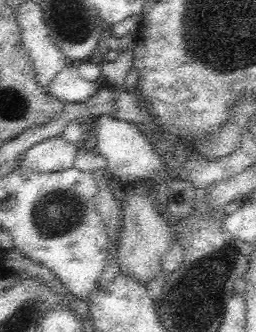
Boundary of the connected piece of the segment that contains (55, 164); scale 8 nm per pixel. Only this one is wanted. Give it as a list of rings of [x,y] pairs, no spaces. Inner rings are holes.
[[[63,137],[49,138],[32,147],[18,165],[36,173],[52,173],[73,167],[80,149],[79,143],[70,143]]]

